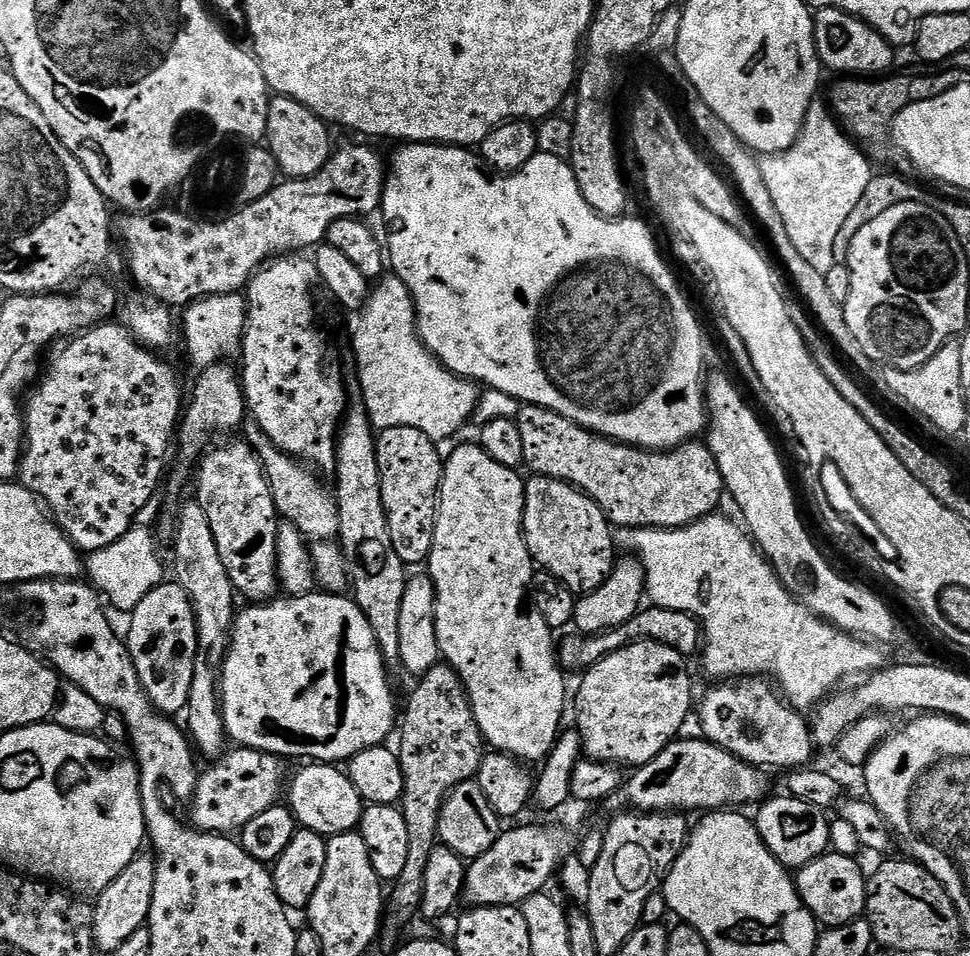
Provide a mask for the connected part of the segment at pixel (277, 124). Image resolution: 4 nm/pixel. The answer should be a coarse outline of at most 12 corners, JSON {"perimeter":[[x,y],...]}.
{"perimeter":[[269,99],[266,146],[287,179],[328,165],[329,125],[302,102]]}

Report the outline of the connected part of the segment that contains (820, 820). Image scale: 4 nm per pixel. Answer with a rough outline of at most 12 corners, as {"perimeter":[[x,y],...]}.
{"perimeter":[[780,794],[755,809],[779,864],[805,868],[830,848],[825,809]]}

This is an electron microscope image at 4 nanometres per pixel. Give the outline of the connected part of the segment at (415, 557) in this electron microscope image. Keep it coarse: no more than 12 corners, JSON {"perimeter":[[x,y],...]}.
{"perimeter":[[383,429],[376,457],[390,538],[406,566],[432,553],[437,441]]}

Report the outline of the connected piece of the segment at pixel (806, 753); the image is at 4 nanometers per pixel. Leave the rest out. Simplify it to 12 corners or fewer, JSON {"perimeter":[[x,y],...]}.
{"perimeter":[[771,679],[712,687],[703,739],[761,770],[813,763],[805,713]]}

